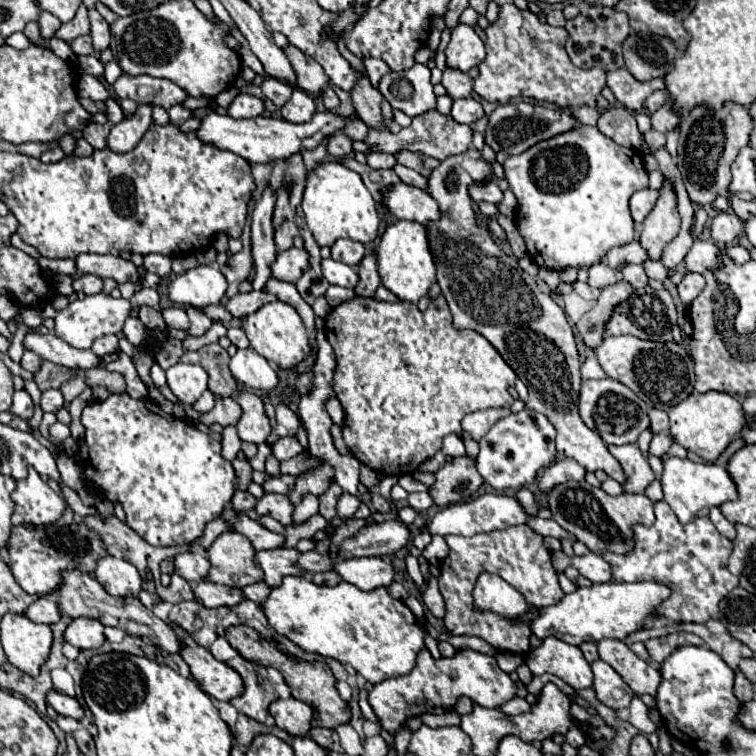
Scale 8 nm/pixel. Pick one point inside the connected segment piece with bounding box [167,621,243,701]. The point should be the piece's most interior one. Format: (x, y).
(215, 678)

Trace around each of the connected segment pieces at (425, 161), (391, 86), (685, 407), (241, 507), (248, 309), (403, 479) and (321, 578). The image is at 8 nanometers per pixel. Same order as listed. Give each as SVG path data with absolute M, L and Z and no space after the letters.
M401 151L399 155L395 155L397 161L409 169L415 169L417 173L421 173L423 177L429 177L431 171L435 167L439 167L439 161L433 159L433 157L425 157L425 155L415 155L415 153L409 153L409 151Z
M415 63L403 73L389 71L381 77L379 91L391 103L391 107L403 111L409 117L435 109L437 101L431 83L431 71L421 63Z
M723 391L691 393L683 403L671 407L669 421L669 431L679 445L695 451L705 461L717 461L717 457L727 449L735 435L741 433L741 429L745 427L745 411L733 395Z
M237 489L235 495L233 495L233 499L231 499L235 511L247 511L247 509L253 509L253 507L257 505L257 501L259 501L257 497L253 497L249 491L241 491L241 489Z
M263 289L263 291L239 293L239 295L235 295L233 299L229 299L229 303L227 303L225 307L233 313L233 317L241 319L241 317L245 317L245 315L249 315L249 313L255 313L259 307L263 307L265 303L275 301L275 299L277 299L275 295L271 295L271 293L267 293L267 291Z
M402 475L399 478L398 484L404 488L408 493L428 491L429 486L415 481L413 477L409 475Z
M323 571L323 573L315 573L313 577L313 583L319 583L319 585L337 585L341 583L341 575L337 575L335 571Z

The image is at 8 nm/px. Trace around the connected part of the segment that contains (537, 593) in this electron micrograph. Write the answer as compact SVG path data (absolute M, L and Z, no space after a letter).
M529 525L523 527L511 527L507 531L491 531L491 533L479 533L473 537L463 535L447 535L445 537L449 545L449 555L441 563L441 575L439 575L439 591L445 599L447 613L443 618L444 625L451 635L475 635L493 645L497 651L509 651L527 655L531 651L529 637L531 637L531 619L505 619L493 611L479 611L473 605L473 587L477 583L477 577L483 571L497 573L503 577L509 585L519 589L525 597L525 601L533 609L545 609L549 605L555 605L563 599L563 589L559 587L557 573L551 565L551 553L543 545L543 535L535 533Z

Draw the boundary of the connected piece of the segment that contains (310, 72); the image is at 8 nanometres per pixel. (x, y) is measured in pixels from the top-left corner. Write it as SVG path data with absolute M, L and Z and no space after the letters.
M289 45L285 47L287 57L291 59L291 65L297 73L297 87L311 93L311 95L319 95L327 85L329 85L329 77L325 73L325 69L311 57L303 55L297 47Z

